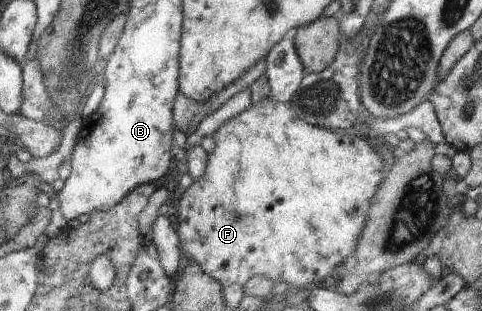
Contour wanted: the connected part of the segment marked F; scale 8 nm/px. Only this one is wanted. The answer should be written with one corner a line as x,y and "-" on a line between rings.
272,96
263,99
261,103
251,103
251,107
225,121
211,137
215,141
215,148
208,154
203,177
195,179
183,192
181,201
179,201
179,210
171,214
175,224
175,233
179,237
179,253
183,260
195,261
201,267
201,271
209,275
211,279
215,279
221,287
231,285
242,287
251,277
265,275
275,285
289,283
289,287
295,291
303,289
308,283
326,283
333,278
342,262
355,252
357,239
360,240
363,227
369,219
367,209
371,207
373,195
385,177
383,159
387,157
385,161
389,161
389,154
381,155
381,151
377,148
373,151
373,148
359,137
339,135
335,131
332,133
329,129
310,125
295,115
289,103
279,103

